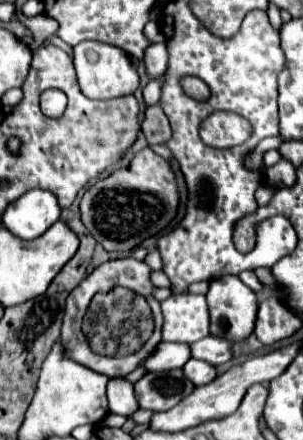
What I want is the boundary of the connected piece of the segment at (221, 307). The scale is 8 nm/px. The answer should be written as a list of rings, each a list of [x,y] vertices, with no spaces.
[[[224,276],[224,278],[212,280],[206,298],[210,306],[210,334],[212,336],[226,338],[230,342],[240,342],[252,334],[256,312],[258,312],[258,298],[238,276]]]

